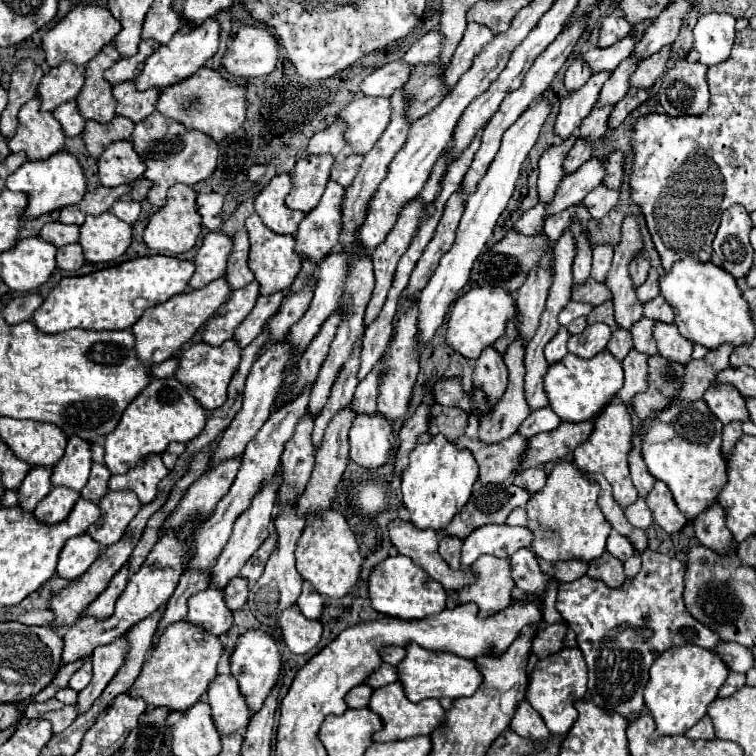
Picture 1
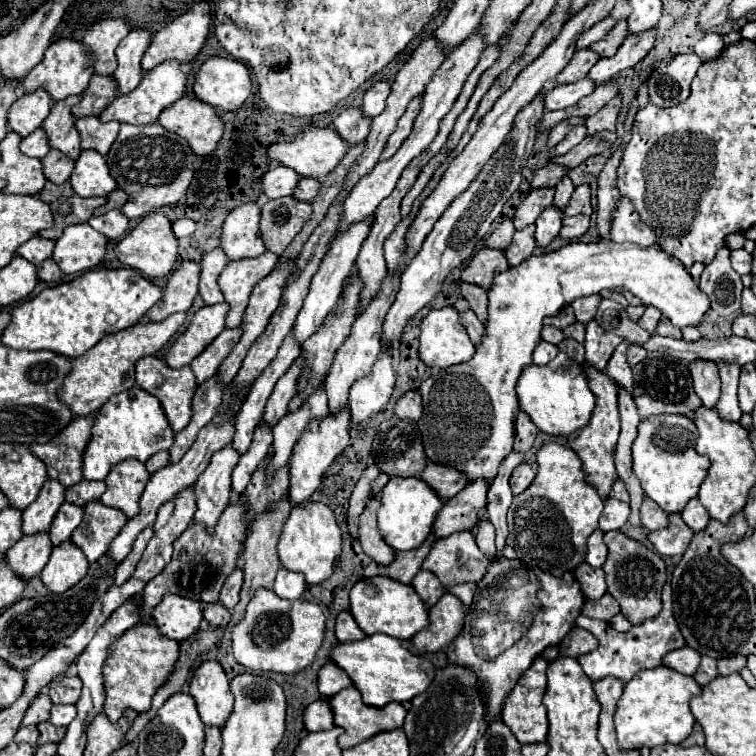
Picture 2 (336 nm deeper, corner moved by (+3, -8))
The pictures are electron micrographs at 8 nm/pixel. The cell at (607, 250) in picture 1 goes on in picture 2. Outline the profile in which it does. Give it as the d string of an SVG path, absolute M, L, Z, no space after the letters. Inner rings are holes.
M589 295L589 297L579 297L571 303L577 321L581 323L589 323L595 317L595 311L601 303L601 295Z

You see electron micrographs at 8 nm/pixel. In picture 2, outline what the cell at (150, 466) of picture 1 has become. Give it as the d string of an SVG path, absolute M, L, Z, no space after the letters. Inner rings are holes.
M125 459L117 463L107 475L107 491L101 495L101 503L121 509L129 519L139 513L139 497L149 481L145 465L137 459Z

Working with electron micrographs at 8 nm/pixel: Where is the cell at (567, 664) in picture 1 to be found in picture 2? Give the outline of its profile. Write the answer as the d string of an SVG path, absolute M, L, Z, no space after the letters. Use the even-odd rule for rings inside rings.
M537 657L533 661L533 665L521 675L517 685L509 693L509 697L505 699L501 719L513 731L513 735L519 739L519 743L541 743L541 741L547 739L549 721L547 721L545 705L541 701L543 695L545 695L545 689L547 689L547 679L545 679L547 667L549 667L549 663L545 659L541 659L541 657Z

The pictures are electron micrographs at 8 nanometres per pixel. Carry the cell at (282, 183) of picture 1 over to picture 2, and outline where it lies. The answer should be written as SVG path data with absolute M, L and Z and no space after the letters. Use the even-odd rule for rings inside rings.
M249 201L233 209L221 229L221 249L231 261L243 257L257 257L265 251L263 239L259 239L259 215L257 201Z

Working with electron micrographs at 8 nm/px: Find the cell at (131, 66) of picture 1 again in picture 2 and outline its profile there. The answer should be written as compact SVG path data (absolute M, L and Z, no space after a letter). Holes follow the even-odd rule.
M93 75L79 105L73 107L75 117L99 115L117 97L115 79L109 75Z

